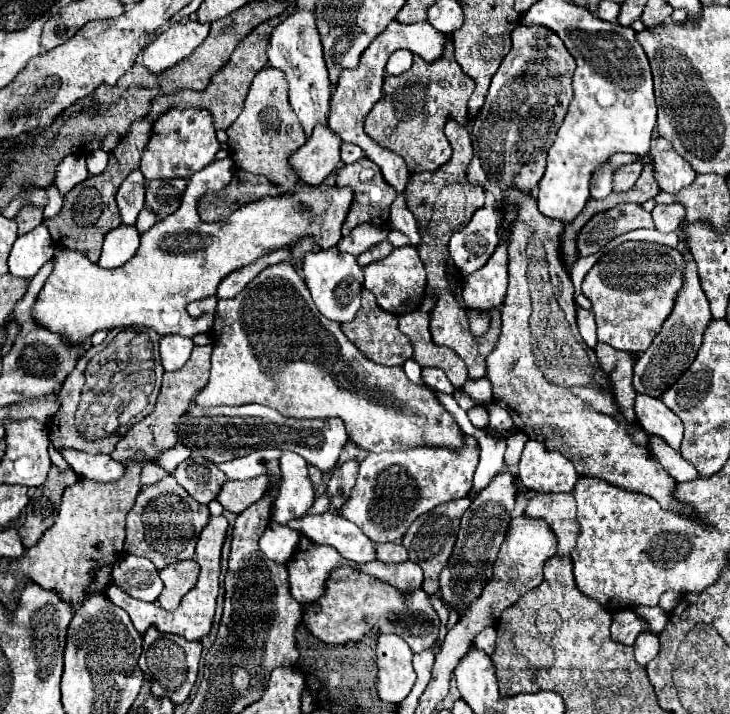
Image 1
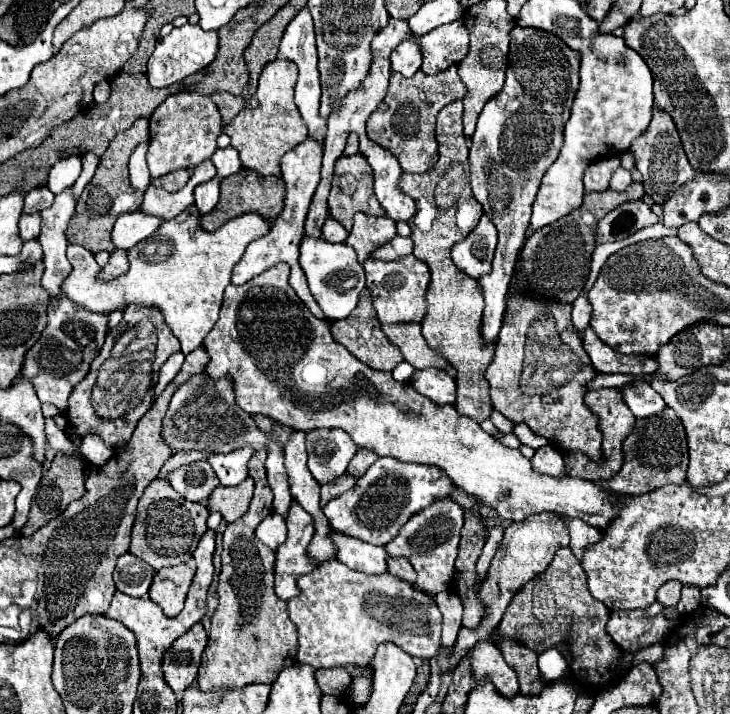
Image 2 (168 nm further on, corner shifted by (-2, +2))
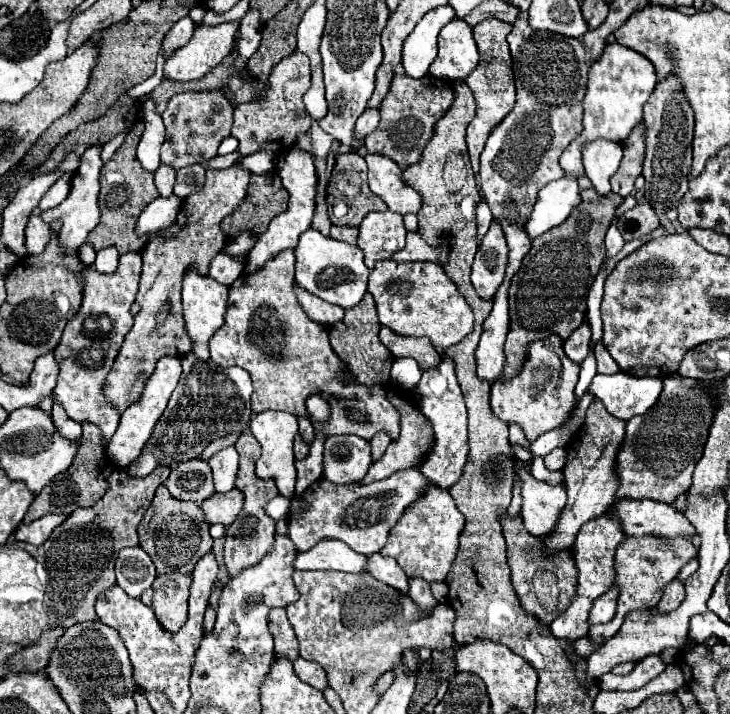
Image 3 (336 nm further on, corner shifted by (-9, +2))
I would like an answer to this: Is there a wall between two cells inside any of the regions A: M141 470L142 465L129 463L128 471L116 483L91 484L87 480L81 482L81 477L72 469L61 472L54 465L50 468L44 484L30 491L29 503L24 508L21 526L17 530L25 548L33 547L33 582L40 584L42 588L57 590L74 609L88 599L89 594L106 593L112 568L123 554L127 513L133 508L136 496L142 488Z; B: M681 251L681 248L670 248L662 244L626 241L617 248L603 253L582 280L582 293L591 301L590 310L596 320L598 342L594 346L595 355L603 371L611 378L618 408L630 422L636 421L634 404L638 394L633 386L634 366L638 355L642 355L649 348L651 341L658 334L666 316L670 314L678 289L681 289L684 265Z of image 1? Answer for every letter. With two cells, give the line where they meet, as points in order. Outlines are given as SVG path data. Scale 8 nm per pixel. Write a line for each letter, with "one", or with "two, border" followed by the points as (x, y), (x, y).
A: two, border (78, 477), (62, 493), (59, 509), (52, 526), (31, 546)
B: two, border (598, 341), (609, 343), (617, 349), (634, 351), (638, 354)

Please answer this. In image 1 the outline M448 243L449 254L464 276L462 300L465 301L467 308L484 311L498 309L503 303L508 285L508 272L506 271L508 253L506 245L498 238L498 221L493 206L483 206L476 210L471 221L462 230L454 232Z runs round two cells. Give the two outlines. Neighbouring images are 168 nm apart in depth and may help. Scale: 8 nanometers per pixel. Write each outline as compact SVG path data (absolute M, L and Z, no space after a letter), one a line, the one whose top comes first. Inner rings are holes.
M483 206L462 230L451 235L448 251L462 276L467 276L483 268L501 242L495 210L493 206Z
M502 241L483 268L464 276L462 300L468 309L486 311L500 307L508 285L506 261L508 253Z

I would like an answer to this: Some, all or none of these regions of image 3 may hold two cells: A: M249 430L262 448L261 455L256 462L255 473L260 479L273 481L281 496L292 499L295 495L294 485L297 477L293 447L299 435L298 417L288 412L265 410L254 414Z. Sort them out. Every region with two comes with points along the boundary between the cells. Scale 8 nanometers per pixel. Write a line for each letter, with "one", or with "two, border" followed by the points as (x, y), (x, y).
A: one

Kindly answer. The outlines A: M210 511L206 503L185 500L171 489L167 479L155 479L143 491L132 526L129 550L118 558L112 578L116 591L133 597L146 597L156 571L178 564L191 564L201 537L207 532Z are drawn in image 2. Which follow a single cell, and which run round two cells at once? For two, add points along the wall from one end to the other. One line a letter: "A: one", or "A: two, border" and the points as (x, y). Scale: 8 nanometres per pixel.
A: two, border (128, 550), (130, 553), (143, 559), (155, 571)

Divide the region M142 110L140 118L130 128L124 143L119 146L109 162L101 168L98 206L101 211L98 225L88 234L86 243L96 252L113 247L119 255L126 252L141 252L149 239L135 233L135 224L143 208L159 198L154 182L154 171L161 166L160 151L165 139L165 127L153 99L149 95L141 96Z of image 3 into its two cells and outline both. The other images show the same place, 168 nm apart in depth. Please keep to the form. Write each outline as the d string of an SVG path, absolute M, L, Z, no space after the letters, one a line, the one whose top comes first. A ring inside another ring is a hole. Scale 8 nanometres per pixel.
M147 94L141 96L140 102L140 118L144 121L145 129L137 147L137 157L144 170L154 173L161 166L160 151L165 139L165 127L153 99Z
M137 120L130 128L124 143L119 146L109 162L101 168L98 206L101 211L98 225L88 234L86 243L96 252L113 247L119 255L126 252L141 252L149 239L135 233L135 224L143 208L159 198L159 192L154 182L154 173L144 170L137 157L137 147L145 129L144 121Z

